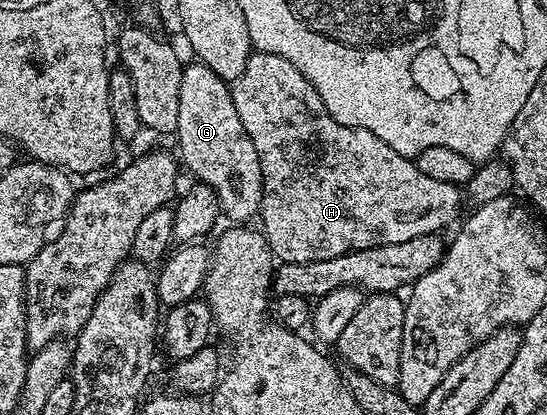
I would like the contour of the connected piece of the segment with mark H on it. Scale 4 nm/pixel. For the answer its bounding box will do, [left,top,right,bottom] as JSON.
[231,50,463,264]

